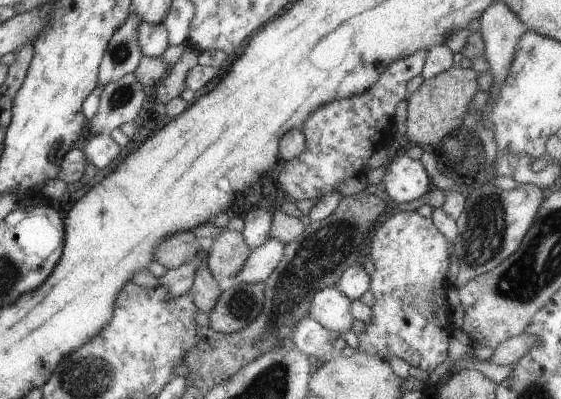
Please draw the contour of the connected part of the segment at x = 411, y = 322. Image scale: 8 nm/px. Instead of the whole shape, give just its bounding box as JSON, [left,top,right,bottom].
[356,210,455,372]

